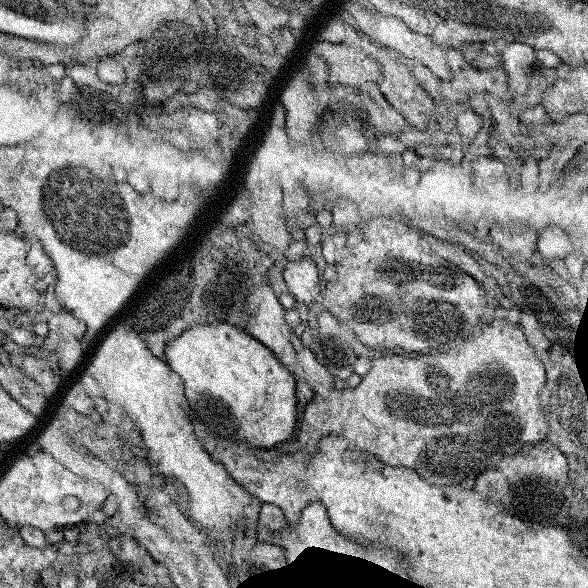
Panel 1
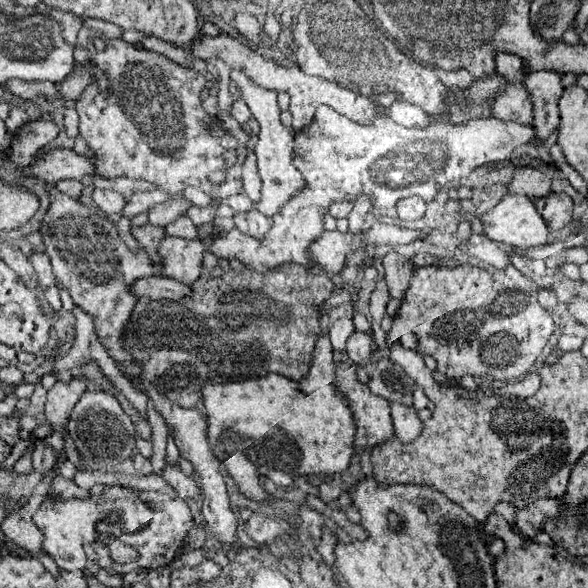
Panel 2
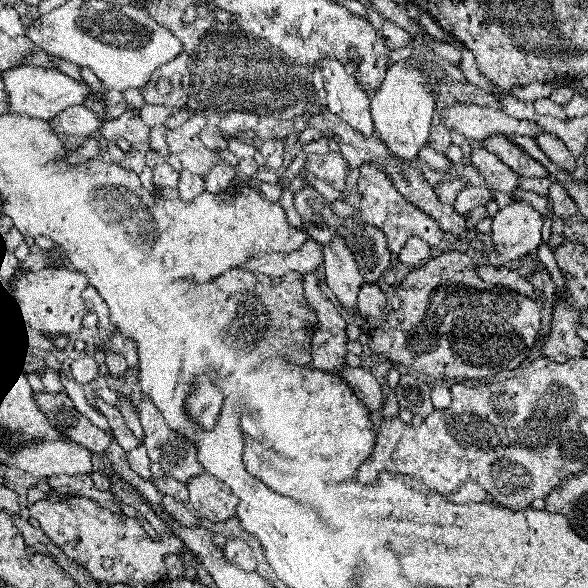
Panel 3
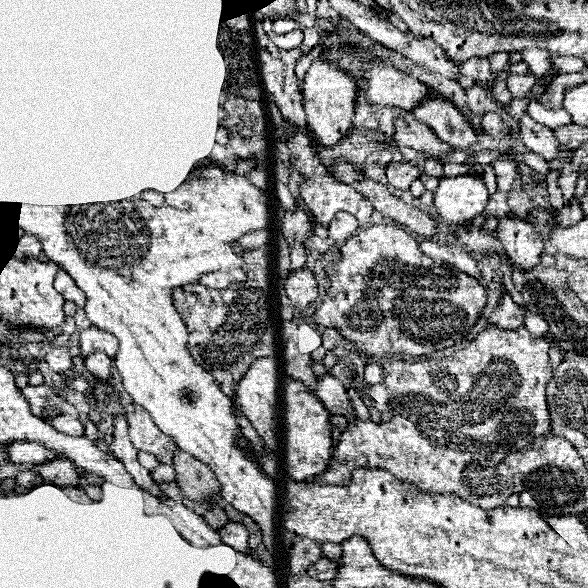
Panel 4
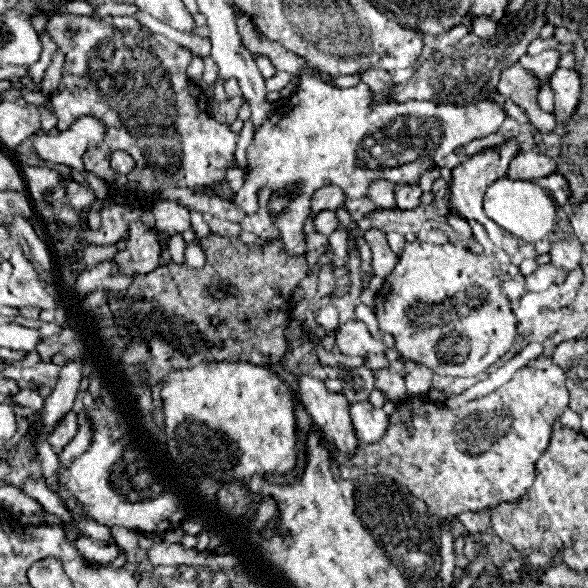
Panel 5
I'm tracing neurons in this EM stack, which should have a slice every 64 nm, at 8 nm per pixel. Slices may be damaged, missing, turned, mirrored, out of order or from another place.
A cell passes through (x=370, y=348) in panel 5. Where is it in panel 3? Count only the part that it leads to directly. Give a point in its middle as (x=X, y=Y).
(x=371, y=302)

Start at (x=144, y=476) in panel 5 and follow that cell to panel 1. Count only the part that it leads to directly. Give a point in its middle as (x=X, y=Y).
(x=27, y=490)

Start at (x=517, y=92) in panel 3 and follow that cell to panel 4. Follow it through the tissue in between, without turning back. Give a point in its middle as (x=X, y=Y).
(x=479, y=69)

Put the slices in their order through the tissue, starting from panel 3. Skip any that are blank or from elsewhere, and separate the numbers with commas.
3, 4, 1, 2, 5

